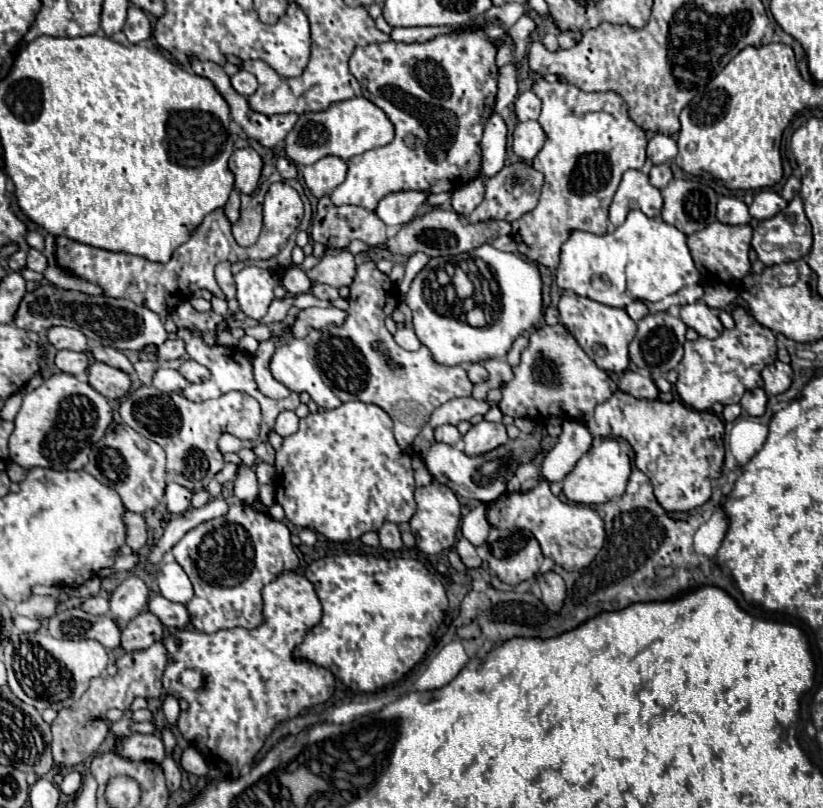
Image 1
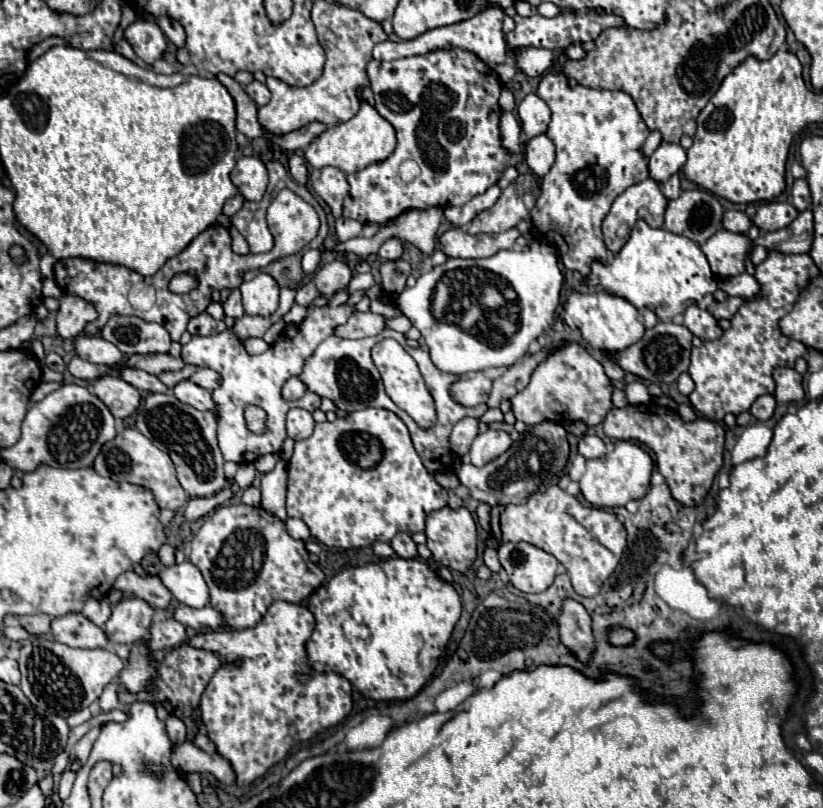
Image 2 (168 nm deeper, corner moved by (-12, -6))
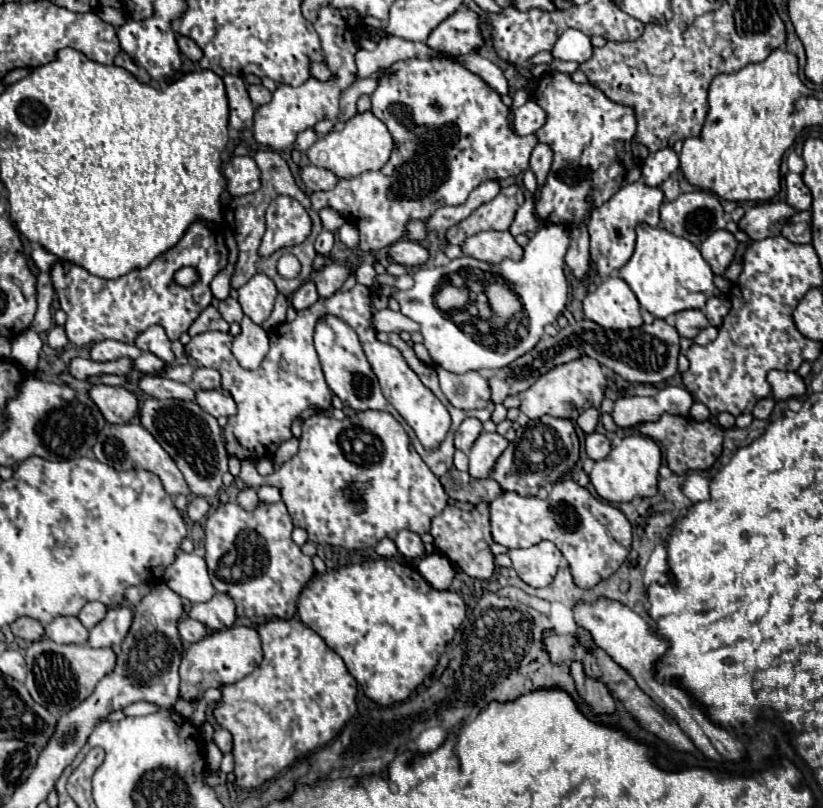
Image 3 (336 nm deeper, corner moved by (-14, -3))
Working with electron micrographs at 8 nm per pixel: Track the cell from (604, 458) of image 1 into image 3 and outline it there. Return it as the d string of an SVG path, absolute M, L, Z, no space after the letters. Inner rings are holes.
M627 436L607 458L595 462L589 478L597 494L607 502L631 502L637 496L655 496L661 466L661 450L649 436Z

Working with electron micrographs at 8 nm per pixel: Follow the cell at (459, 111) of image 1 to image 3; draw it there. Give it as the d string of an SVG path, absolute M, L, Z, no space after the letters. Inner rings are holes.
M413 58L413 60L401 60L401 62L395 62L391 68L387 68L383 72L383 76L379 78L379 84L377 84L377 90L371 94L371 112L387 126L387 130L391 132L393 136L393 142L395 142L395 148L391 152L391 158L387 160L387 164L381 168L381 170L375 170L375 172L365 172L357 178L351 178L351 180L339 180L337 186L333 190L327 190L327 192L311 192L309 194L309 200L311 200L311 208L313 210L321 210L321 208L333 208L335 212L339 212L345 220L349 220L351 224L357 226L359 230L359 250L361 252L377 252L377 250L383 250L387 246L391 246L393 242L401 240L405 234L407 234L407 224L409 222L415 222L415 220L427 220L437 208L441 206L459 206L467 200L467 196L471 194L473 188L477 188L479 184L487 182L487 180L501 180L501 178L507 178L507 176L517 176L521 172L525 172L529 168L529 156L535 148L535 144L539 142L535 135L519 136L509 128L509 122L507 122L507 116L509 116L509 108L501 102L501 96L489 86L485 84L479 76L471 74L469 70L461 68L457 62L449 60L449 58L431 58L431 60L419 60L419 58Z

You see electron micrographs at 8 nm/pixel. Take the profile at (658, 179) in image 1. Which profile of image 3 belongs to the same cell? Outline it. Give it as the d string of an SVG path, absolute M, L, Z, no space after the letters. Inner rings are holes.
M675 178L665 180L665 182L663 182L659 188L663 190L665 200L675 200L675 198L681 194L681 192L679 192L679 184L677 184L677 180L675 180Z

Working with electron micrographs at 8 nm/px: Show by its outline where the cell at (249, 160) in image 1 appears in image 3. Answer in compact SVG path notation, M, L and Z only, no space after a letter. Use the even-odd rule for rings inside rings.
M233 156L223 168L223 178L231 196L245 196L259 190L259 168L249 156Z

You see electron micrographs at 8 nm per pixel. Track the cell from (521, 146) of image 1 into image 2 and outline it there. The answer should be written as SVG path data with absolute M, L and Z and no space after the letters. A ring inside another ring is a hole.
M541 133L537 137L531 137L527 141L527 147L525 147L525 159L527 159L529 169L535 175L543 177L551 169L551 165L555 161L555 145L553 145L553 141L545 133Z

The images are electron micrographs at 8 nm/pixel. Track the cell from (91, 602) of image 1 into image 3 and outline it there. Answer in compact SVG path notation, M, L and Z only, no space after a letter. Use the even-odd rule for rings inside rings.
M87 602L83 608L81 608L81 612L79 612L79 620L81 620L81 624L85 626L85 628L93 628L99 620L103 620L105 618L105 614L107 614L107 608L103 606L103 604L99 604L99 602Z

